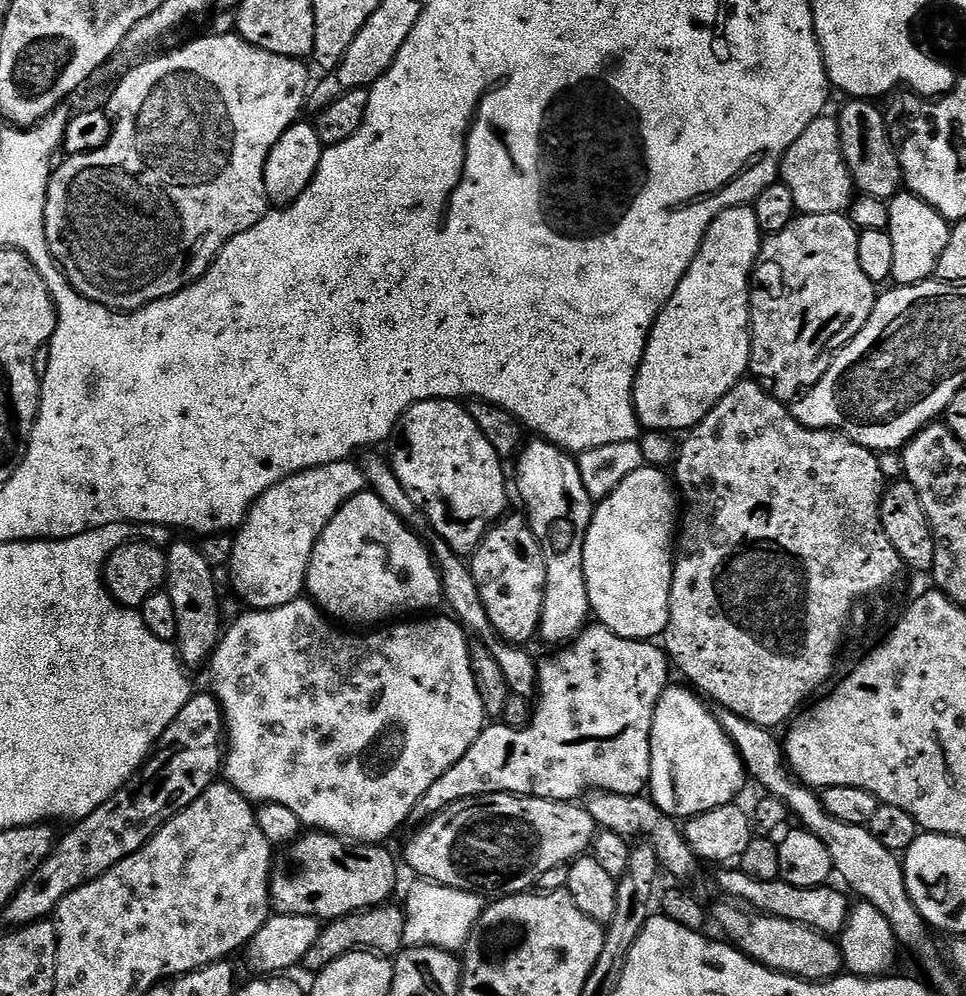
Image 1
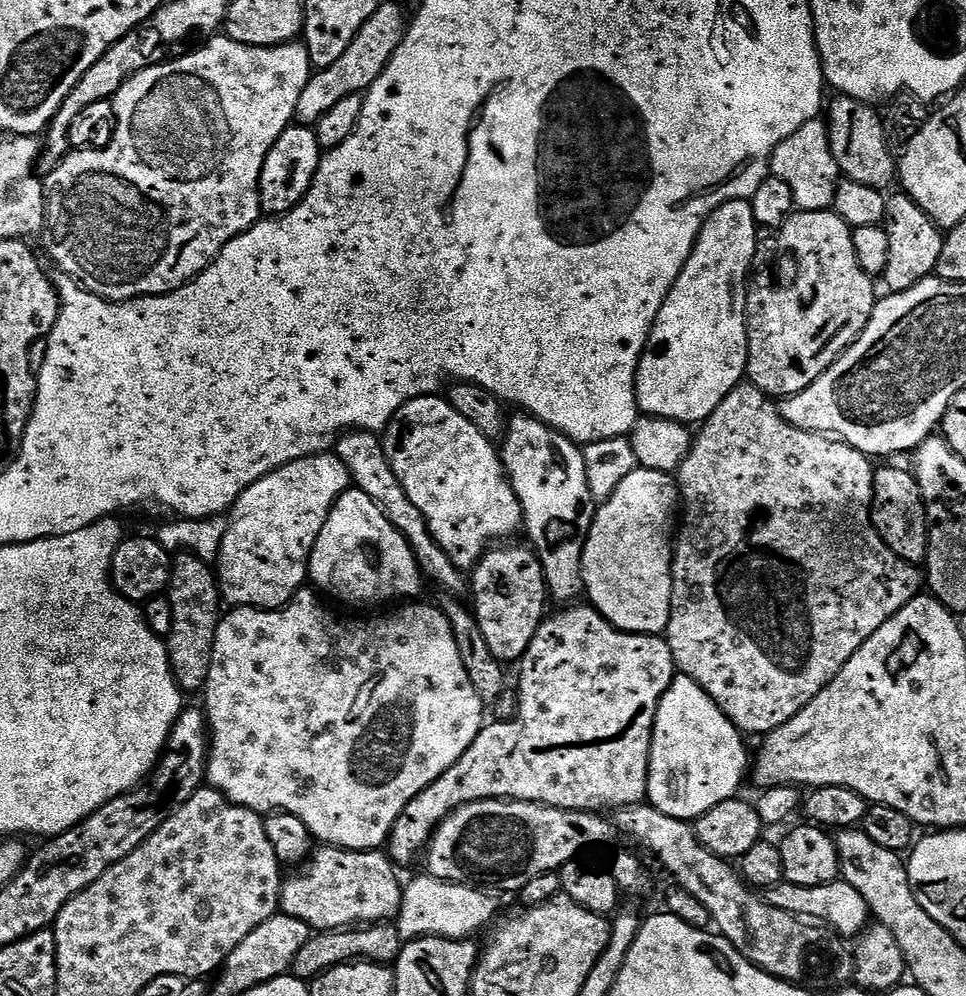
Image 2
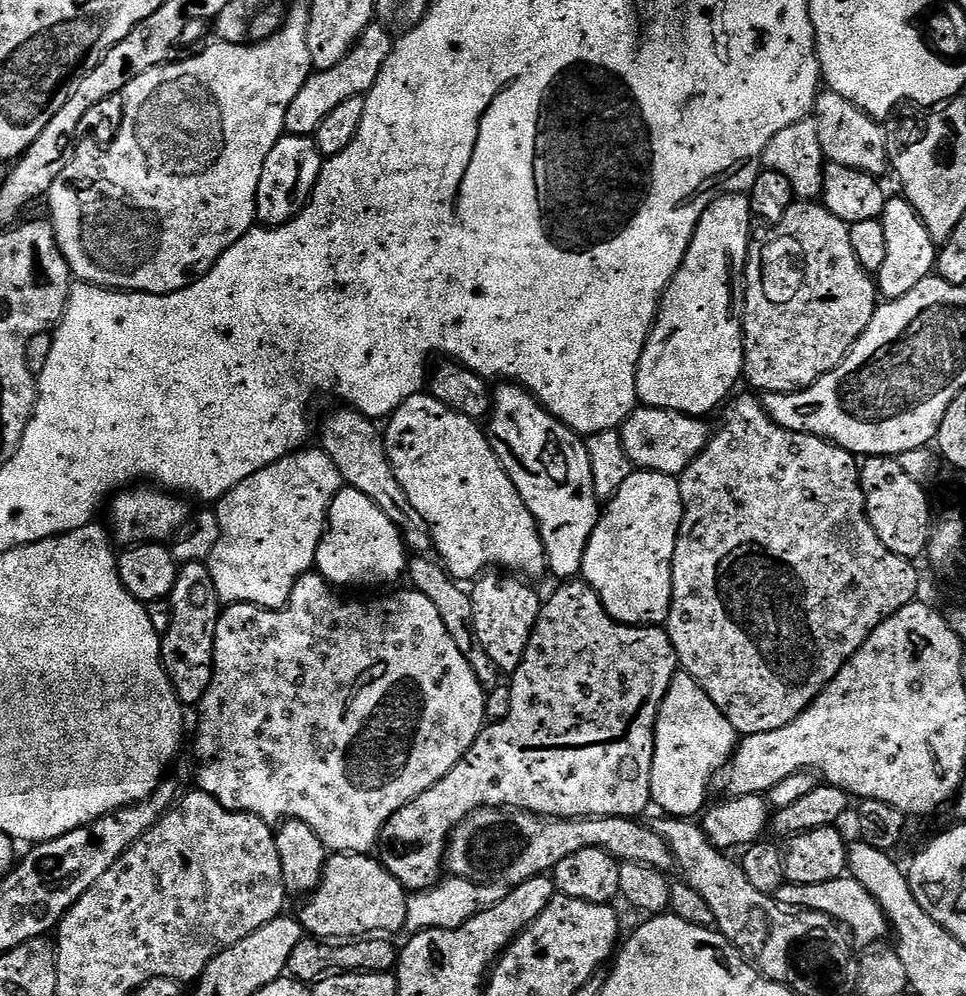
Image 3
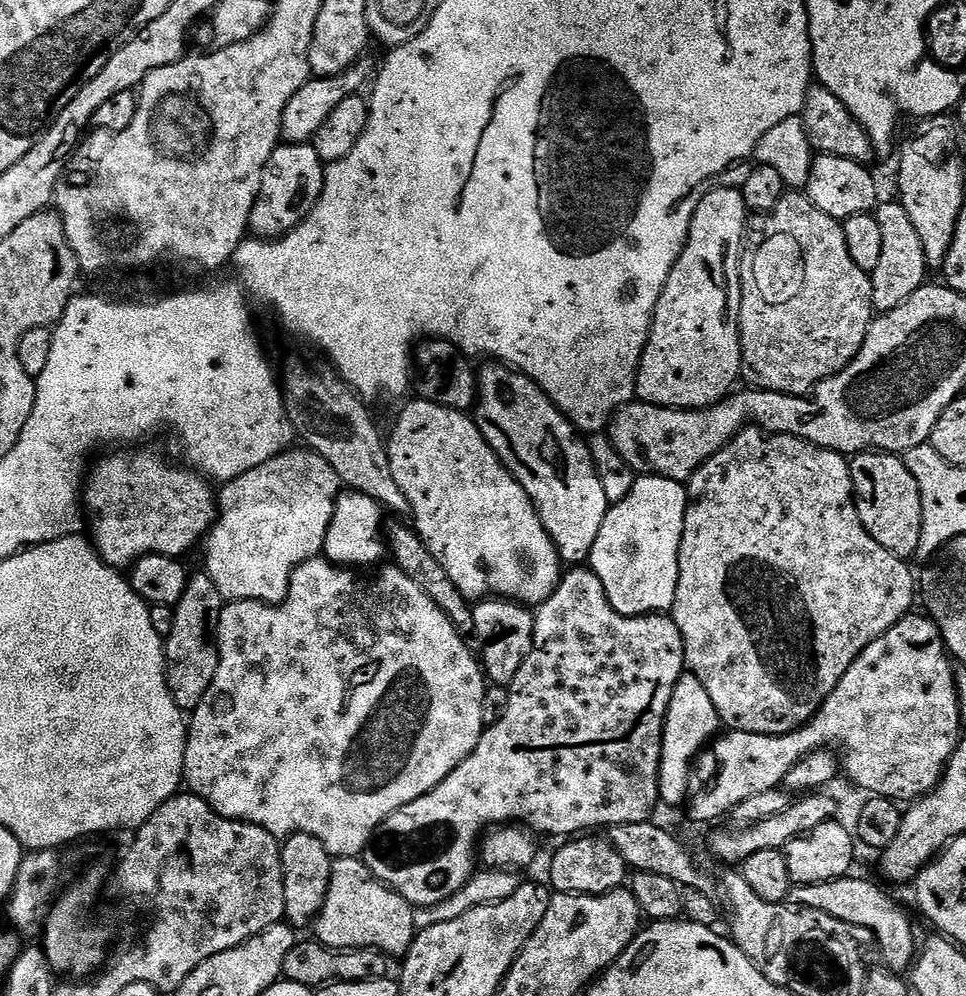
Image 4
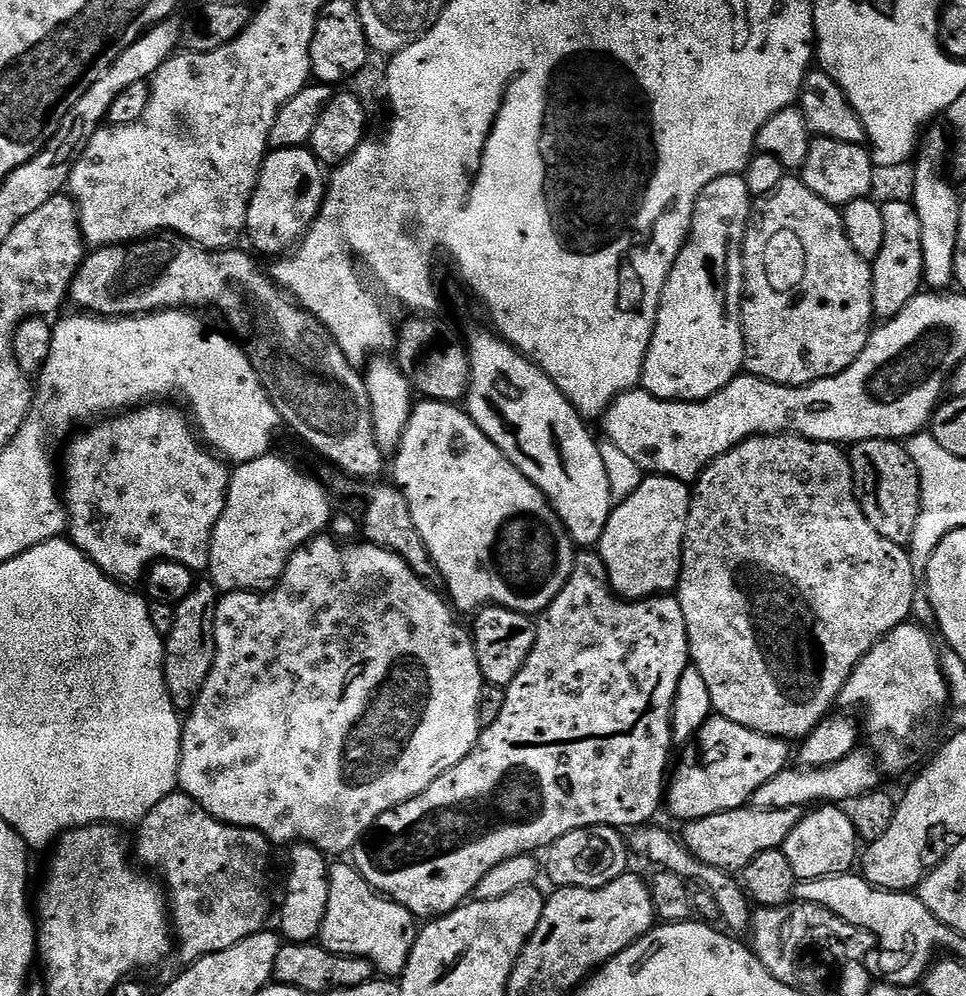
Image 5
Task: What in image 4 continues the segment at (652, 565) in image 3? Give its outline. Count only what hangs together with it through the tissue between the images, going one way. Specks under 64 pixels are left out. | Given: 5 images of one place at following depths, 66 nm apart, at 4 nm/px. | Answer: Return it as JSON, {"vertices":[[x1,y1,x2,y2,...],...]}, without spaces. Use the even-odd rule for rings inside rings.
{"vertices":[[645,475,636,479,630,494,622,498,622,502,609,507,602,530,598,530,598,542,594,542,590,567,594,574,598,574,598,582,602,582,606,598,618,614,651,616,671,613,678,594,678,558,687,509,688,489,681,481]]}

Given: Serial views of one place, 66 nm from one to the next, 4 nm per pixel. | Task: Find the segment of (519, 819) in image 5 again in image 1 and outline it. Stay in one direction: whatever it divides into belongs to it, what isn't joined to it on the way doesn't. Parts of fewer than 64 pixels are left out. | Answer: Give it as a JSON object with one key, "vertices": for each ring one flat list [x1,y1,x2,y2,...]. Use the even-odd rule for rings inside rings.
{"vertices":[[592,622,557,652,560,652,557,656,539,661,538,695,528,727,505,728,500,722,493,723,496,724,493,728,492,725,485,727,470,750,422,794,412,811,413,821,423,822,454,802,469,800,472,796,488,796,492,792,576,802,589,790,639,796,648,788,654,710,658,698,670,684,670,661,663,647,647,640,627,640,603,624]]}

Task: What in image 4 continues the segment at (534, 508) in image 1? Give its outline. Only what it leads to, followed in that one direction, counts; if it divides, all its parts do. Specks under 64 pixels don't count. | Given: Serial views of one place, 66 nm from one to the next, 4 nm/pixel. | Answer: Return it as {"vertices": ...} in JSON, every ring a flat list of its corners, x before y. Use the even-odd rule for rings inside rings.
{"vertices":[[499,362,487,366,489,368,478,376,478,399,474,409,474,419,480,426,480,432,496,451,496,457,534,502,546,530,556,543,561,561,568,566,587,565,594,550,594,542,598,542,598,530,602,530,602,522,610,507,606,490,602,490,602,478,596,472,596,463,592,460,592,452,577,428,557,410,552,399,529,376]]}

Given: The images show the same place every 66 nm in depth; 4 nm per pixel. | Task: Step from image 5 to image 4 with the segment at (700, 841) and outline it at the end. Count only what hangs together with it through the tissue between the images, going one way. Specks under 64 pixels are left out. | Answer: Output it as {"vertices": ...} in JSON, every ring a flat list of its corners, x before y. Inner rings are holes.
{"vertices":[[816,790,811,794,801,795,793,799,782,814,770,814,770,818,762,818,762,822,747,826,727,826,712,832,708,836,708,848,721,860,724,866,739,866,746,862,758,850,784,850,794,838,810,834,817,826,836,820,836,800,832,796,824,796,823,791]]}

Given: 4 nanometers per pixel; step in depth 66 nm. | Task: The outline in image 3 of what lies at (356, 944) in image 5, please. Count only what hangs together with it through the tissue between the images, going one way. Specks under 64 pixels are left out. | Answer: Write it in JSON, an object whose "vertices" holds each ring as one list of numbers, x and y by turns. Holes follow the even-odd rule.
{"vertices":[[332,854,324,866,324,876,320,885,311,893,308,905,298,912,298,919,305,933,311,934,321,942,351,942,357,938,368,938,373,934,392,934,388,932,405,931,404,923,408,913,409,893,400,885,398,878,380,865,372,854]]}

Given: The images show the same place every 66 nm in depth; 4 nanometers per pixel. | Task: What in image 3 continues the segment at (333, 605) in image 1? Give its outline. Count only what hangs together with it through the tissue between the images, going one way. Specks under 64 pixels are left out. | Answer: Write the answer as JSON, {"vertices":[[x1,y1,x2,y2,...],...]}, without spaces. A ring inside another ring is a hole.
{"vertices":[[341,487,328,511,328,527,324,529,324,537,318,546,315,571,340,590,360,588,363,584,372,588,375,584,392,584,399,576,401,579,409,559,404,537,394,522,390,522,390,518,386,518,386,514,362,494,362,490]]}

